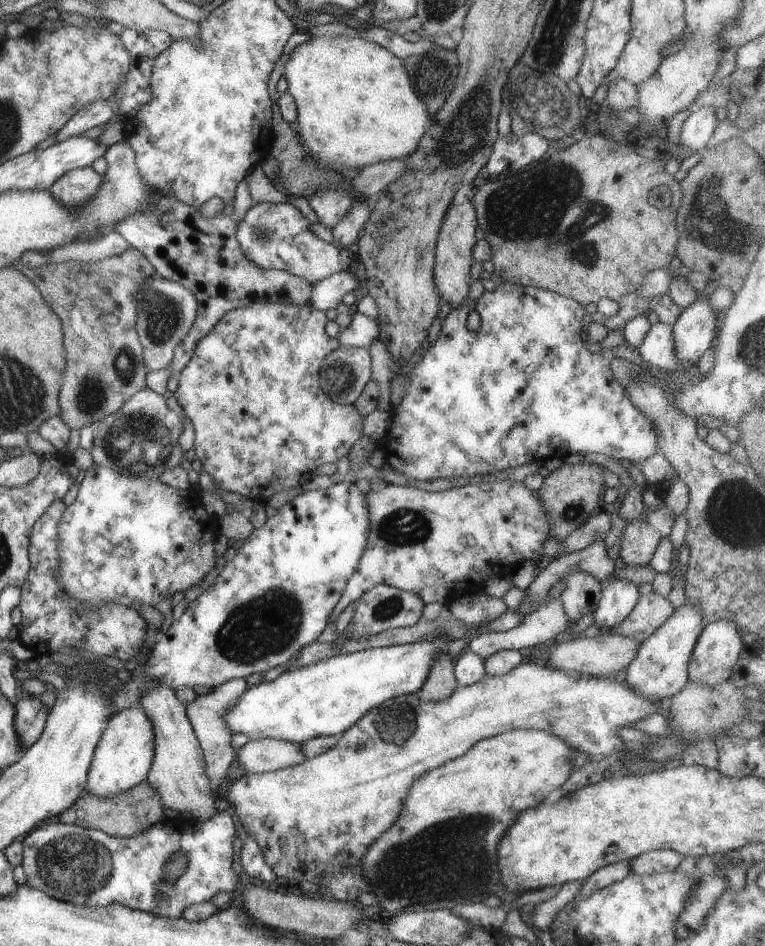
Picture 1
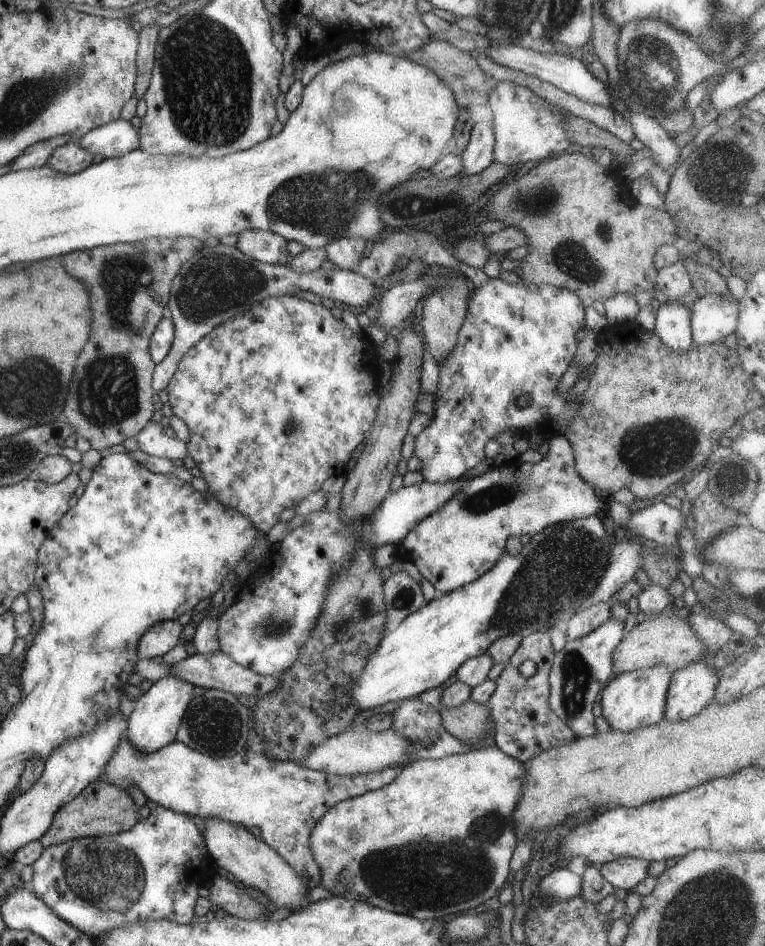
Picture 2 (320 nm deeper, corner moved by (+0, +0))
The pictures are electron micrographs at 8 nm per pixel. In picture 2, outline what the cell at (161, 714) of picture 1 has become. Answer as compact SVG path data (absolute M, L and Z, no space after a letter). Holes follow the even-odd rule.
M215 816L203 818L203 821L203 842L211 859L219 868L243 884L262 892L269 898L275 909L289 906L291 911L303 910L307 904L313 902L313 900L305 898L308 889L303 886L301 878L297 878L295 872L284 864L283 858L279 857L279 854L276 854L275 850L269 848L267 844L264 844L260 838L249 834L243 826L219 820Z

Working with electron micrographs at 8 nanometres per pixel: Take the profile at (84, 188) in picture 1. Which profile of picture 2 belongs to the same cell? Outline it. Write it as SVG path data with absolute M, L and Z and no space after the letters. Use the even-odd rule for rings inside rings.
M70 140L59 146L46 160L46 166L61 174L75 174L92 164L92 156Z

